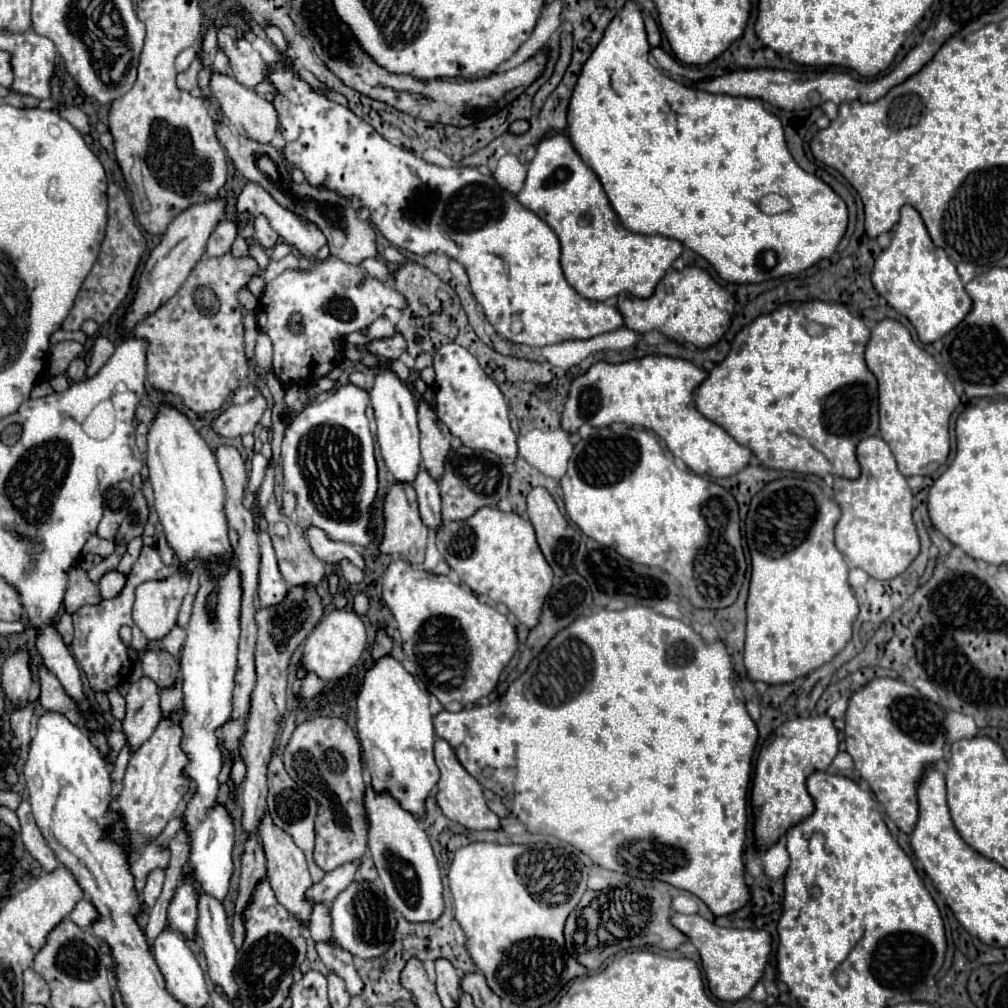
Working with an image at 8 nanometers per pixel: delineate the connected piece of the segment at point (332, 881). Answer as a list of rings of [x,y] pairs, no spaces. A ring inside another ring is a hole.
[[[348,862],[344,866],[338,866],[336,870],[332,872],[326,872],[322,880],[314,882],[304,898],[310,902],[310,904],[330,904],[334,902],[334,898],[344,890],[348,888],[348,884],[354,880],[354,872],[356,872],[356,864],[354,862]]]

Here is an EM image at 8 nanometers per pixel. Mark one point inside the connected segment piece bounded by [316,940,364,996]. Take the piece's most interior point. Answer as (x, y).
(336, 959)

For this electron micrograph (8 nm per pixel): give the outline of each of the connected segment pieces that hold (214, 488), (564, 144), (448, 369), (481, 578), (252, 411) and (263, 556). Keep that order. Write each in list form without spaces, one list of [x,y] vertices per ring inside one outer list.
[[[168,402],[158,406],[146,442],[146,464],[150,470],[150,484],[154,488],[156,512],[176,558],[182,564],[194,556],[210,562],[226,562],[232,556],[232,544],[224,516],[224,484],[212,450],[192,426],[188,416]]]
[[[564,134],[544,138],[538,144],[536,156],[528,164],[524,188],[516,194],[516,200],[528,210],[532,210],[536,216],[540,216],[554,230],[562,246],[560,264],[562,264],[564,276],[568,284],[588,300],[604,302],[606,298],[618,296],[620,292],[630,292],[632,296],[648,298],[654,292],[654,286],[658,284],[658,280],[666,274],[672,262],[682,254],[682,244],[678,240],[672,240],[666,236],[634,234],[622,226],[622,222],[618,220],[618,216],[614,214],[606,198],[606,192],[598,176],[580,160],[580,156],[576,154],[576,150],[572,148],[570,140]]]
[[[448,342],[438,348],[434,354],[434,400],[438,418],[448,426],[448,430],[462,440],[464,446],[472,446],[474,450],[488,450],[500,456],[504,466],[512,464],[516,458],[516,434],[510,428],[508,404],[492,382],[492,378],[480,368],[478,360],[460,344]]]
[[[484,506],[466,520],[442,522],[436,532],[436,546],[470,590],[502,602],[528,628],[538,622],[544,598],[552,586],[552,568],[544,560],[528,520],[516,512]]]
[[[256,396],[254,400],[250,400],[242,406],[226,406],[220,412],[220,416],[212,422],[212,430],[218,436],[228,436],[228,438],[244,436],[254,430],[262,412],[266,410],[266,406],[268,406],[268,402],[264,396]]]
[[[260,532],[260,574],[258,574],[260,604],[274,606],[276,602],[284,600],[286,592],[288,592],[288,584],[284,582],[278,570],[270,536],[268,532]]]

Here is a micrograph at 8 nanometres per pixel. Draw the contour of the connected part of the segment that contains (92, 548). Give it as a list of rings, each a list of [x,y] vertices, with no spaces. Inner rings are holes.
[[[92,534],[92,536],[88,538],[88,542],[84,544],[84,548],[82,548],[82,554],[88,554],[88,552],[98,554],[98,556],[110,556],[110,554],[114,552],[114,542],[102,540],[102,538],[98,538],[96,534]]]

